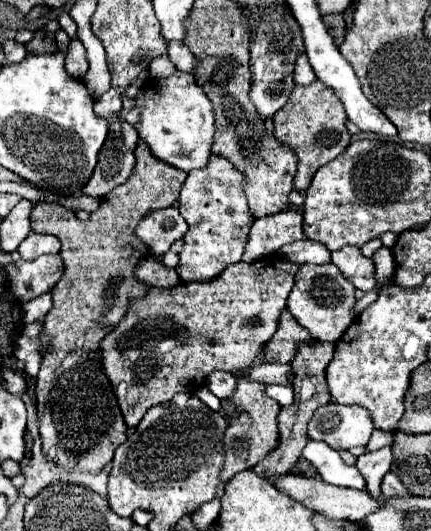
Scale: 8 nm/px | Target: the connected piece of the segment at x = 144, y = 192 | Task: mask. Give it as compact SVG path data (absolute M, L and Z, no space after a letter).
M139 140L135 150L135 170L131 178L109 192L105 198L101 198L101 204L95 212L91 212L89 220L79 220L73 210L57 204L57 202L37 202L31 212L31 228L39 234L51 234L57 236L61 242L61 256L65 260L65 274L51 290L53 294L53 306L49 314L43 320L43 330L39 338L47 340L45 350L41 352L41 368L37 374L37 416L39 416L39 434L43 442L43 454L49 462L55 462L57 466L77 468L83 472L97 474L101 472L111 460L113 452L119 444L127 440L127 426L123 422L121 410L117 406L111 382L107 376L103 376L101 364L99 364L99 344L111 332L111 328L117 326L117 322L125 316L129 300L139 298L147 292L147 284L135 280L133 268L135 264L149 254L149 250L143 246L141 240L135 236L135 226L139 220L157 208L169 208L179 198L179 190L187 178L183 170L177 170L161 160L157 160L147 144Z

